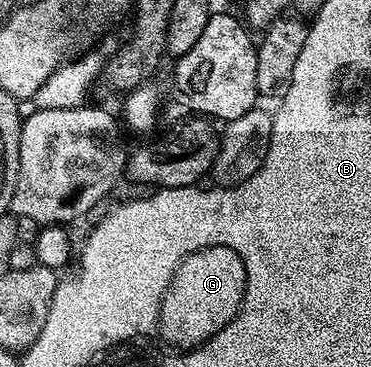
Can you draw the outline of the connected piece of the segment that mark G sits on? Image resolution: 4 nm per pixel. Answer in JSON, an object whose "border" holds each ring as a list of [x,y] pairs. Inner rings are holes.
{"border":[[[225,246],[195,250],[173,269],[170,284],[160,301],[159,337],[164,337],[169,342],[167,345],[177,351],[192,350],[234,320],[243,295],[244,264],[233,250]]]}

